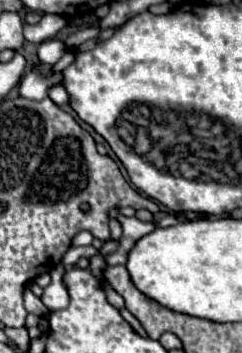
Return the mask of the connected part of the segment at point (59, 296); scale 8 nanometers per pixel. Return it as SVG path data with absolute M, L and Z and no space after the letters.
M59 264L57 266L57 272L55 272L55 278L51 280L51 284L43 290L43 296L41 296L41 302L53 312L53 310L61 310L69 304L69 294L67 294L67 288L63 286L63 274L65 274L65 268Z

